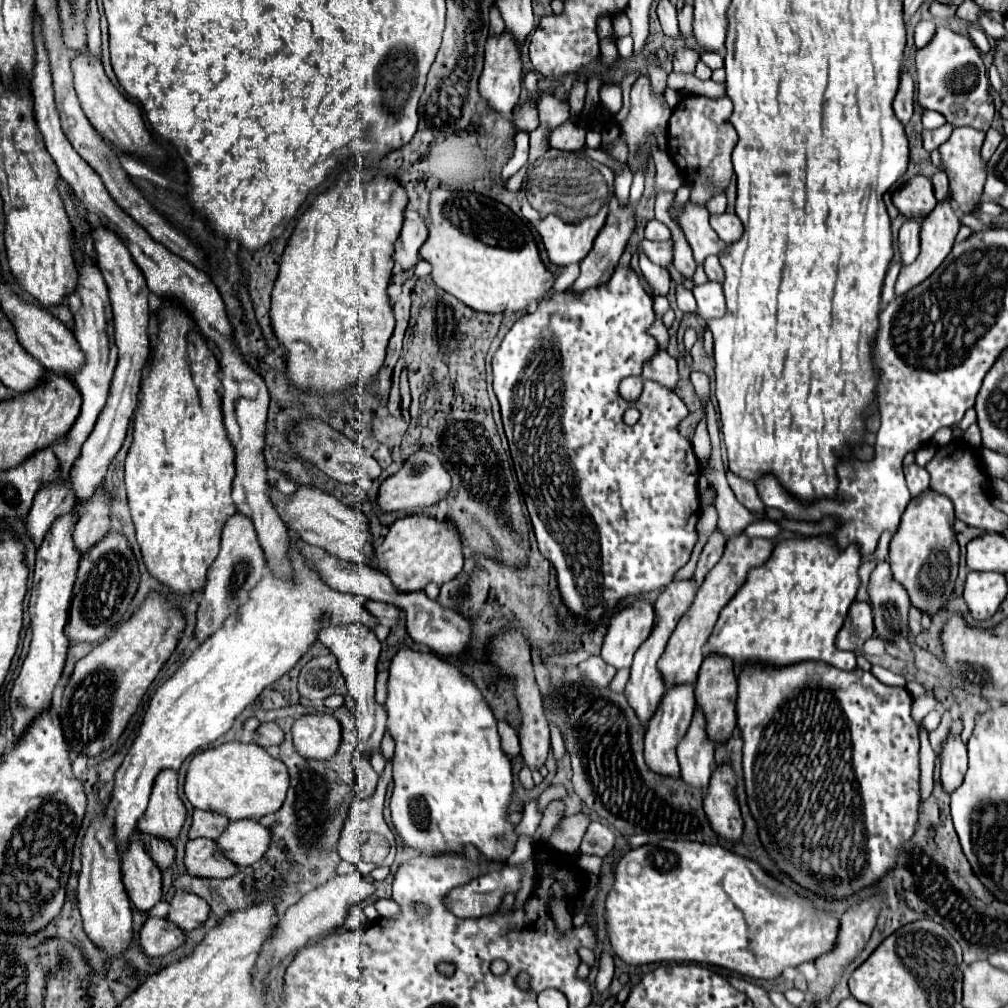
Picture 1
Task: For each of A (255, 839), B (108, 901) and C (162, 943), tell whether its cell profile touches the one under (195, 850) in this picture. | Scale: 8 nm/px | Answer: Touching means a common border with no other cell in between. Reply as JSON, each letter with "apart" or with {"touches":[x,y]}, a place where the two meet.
{"A":{"touches":[223,855]},"B":"apart","C":"apart"}

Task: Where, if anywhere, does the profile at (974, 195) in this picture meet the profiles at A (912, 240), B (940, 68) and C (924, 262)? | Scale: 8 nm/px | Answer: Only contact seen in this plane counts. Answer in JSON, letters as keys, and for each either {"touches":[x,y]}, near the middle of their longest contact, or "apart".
{"A":"apart","B":{"touches":[970,126]},"C":{"touches":[954,205]}}

